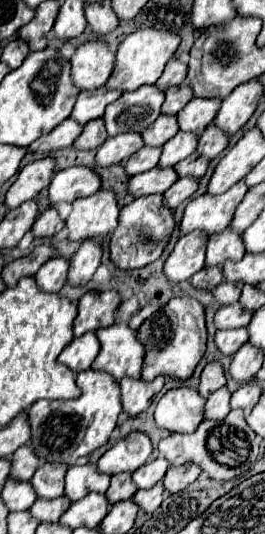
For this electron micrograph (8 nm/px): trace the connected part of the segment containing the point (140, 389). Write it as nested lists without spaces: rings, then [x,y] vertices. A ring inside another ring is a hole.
[[[156,377],[152,383],[144,383],[142,379],[122,379],[120,391],[122,391],[122,409],[136,417],[142,411],[146,411],[154,399],[156,393],[160,393],[164,385],[164,377]]]

